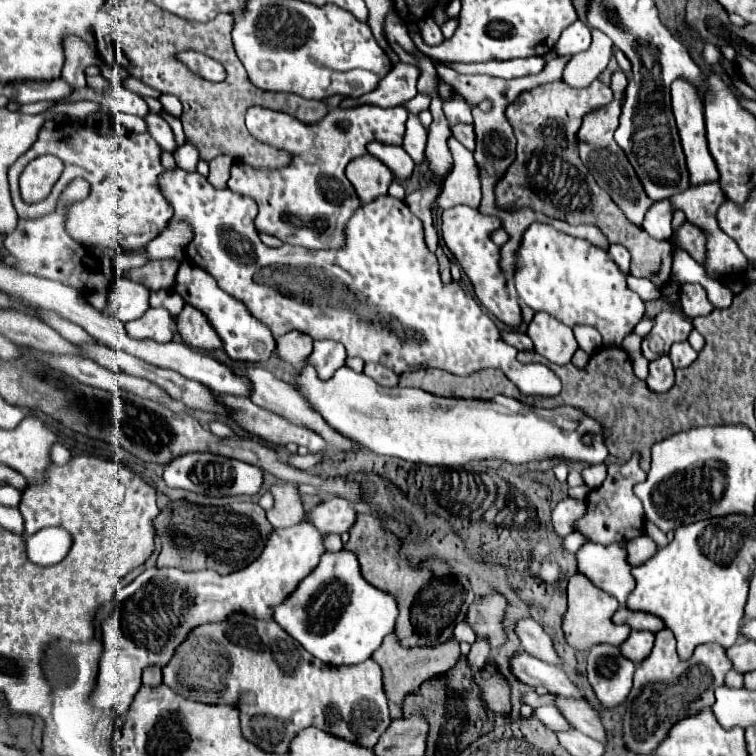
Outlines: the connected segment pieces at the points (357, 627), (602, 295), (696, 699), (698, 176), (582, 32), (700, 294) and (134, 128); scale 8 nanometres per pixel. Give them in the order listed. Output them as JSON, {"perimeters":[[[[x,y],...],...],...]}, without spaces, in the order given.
{"perimeters":[[[[347,548],[325,552],[315,570],[281,604],[273,606],[273,620],[305,650],[331,666],[371,658],[383,638],[395,630],[397,614],[395,596],[371,586],[361,574],[355,552]]],[[[533,222],[521,236],[521,244],[515,252],[515,286],[519,298],[535,312],[547,312],[567,326],[579,326],[579,324],[593,326],[601,332],[603,342],[613,346],[621,346],[621,340],[633,332],[635,324],[645,314],[643,300],[633,290],[629,290],[625,274],[611,260],[607,250],[595,246],[589,240],[559,232],[545,222]]],[[[669,628],[657,632],[653,652],[637,666],[625,714],[625,744],[637,754],[651,754],[669,734],[671,726],[703,708],[713,706],[715,688],[725,684],[725,674],[733,668],[721,644],[699,644],[689,660],[681,660],[675,650],[675,636]]],[[[677,78],[671,84],[671,104],[673,104],[673,114],[675,114],[675,120],[677,120],[677,130],[679,130],[679,136],[681,136],[681,144],[683,144],[685,156],[687,156],[691,186],[719,180],[719,170],[717,170],[715,160],[713,160],[713,156],[709,152],[709,146],[707,146],[707,136],[705,136],[705,126],[703,126],[703,98],[699,96],[699,90],[691,82],[687,82],[683,78]]],[[[575,20],[569,28],[563,30],[559,42],[555,44],[555,52],[559,56],[573,56],[581,50],[587,50],[591,44],[591,28],[583,20]]],[[[683,284],[679,288],[679,300],[681,300],[681,310],[687,318],[707,316],[713,312],[713,304],[709,304],[705,288],[701,284]]],[[[115,114],[115,118],[131,132],[145,132],[147,130],[147,122],[139,116],[129,116],[129,114]]]]}

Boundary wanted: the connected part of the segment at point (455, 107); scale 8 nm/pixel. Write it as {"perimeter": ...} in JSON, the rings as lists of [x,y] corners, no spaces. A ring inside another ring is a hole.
{"perimeter":[[[453,90],[451,96],[443,102],[443,110],[445,110],[451,126],[455,126],[455,122],[473,122],[471,108],[467,106],[467,102],[463,100],[463,96],[457,90]]]}

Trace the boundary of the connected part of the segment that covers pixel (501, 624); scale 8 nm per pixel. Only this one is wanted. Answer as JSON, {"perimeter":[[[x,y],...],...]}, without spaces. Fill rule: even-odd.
{"perimeter":[[[489,594],[477,598],[467,612],[467,620],[475,626],[477,638],[489,638],[493,648],[499,648],[507,642],[505,634],[505,612],[509,608],[509,600],[501,594]]]}

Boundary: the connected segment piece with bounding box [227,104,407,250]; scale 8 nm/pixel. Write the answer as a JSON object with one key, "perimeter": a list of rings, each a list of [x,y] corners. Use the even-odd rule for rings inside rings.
{"perimeter":[[[371,104],[355,106],[355,108],[331,108],[323,120],[315,124],[303,124],[295,116],[287,112],[277,112],[265,106],[251,106],[245,115],[245,124],[252,136],[257,140],[285,150],[291,154],[291,162],[285,168],[279,170],[269,170],[269,168],[253,168],[243,162],[235,162],[231,166],[231,178],[229,178],[229,188],[239,192],[239,194],[249,194],[257,206],[259,214],[255,218],[255,226],[259,232],[271,234],[281,238],[285,244],[291,246],[303,246],[309,250],[319,250],[319,248],[343,248],[345,246],[345,226],[349,218],[363,206],[361,198],[357,196],[355,188],[345,176],[345,166],[367,152],[367,142],[377,140],[377,142],[403,142],[405,134],[405,122],[407,122],[407,110],[403,106],[395,108],[379,108]],[[341,120],[349,120],[351,126],[349,130],[341,130],[337,124]]]}

